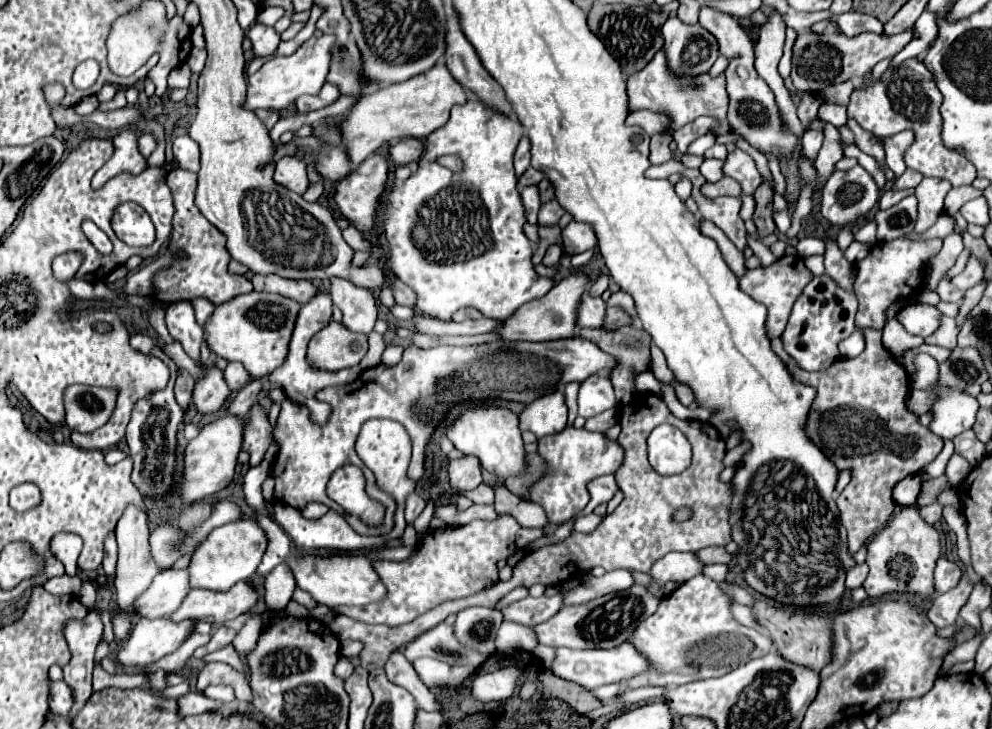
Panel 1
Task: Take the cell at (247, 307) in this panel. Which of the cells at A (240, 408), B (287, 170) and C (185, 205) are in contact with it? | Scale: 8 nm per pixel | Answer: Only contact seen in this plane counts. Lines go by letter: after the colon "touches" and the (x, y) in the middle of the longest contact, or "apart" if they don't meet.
A: touches (257, 378)
B: apart
C: touches (233, 297)

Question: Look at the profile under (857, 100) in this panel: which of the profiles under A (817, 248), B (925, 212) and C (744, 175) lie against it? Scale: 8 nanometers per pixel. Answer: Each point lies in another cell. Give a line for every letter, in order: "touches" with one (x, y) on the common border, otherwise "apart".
A: apart
B: touches (940, 178)
C: apart

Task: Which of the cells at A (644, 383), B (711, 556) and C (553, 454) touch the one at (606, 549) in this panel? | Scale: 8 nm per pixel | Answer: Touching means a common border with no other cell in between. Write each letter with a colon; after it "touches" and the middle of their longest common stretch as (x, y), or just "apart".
A: touches (650, 394)
B: touches (708, 546)
C: touches (623, 456)

